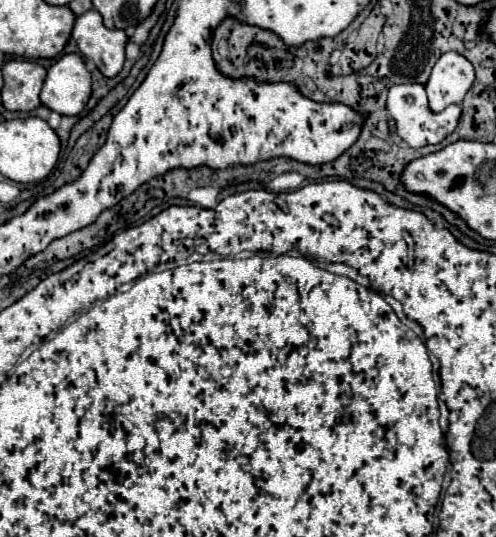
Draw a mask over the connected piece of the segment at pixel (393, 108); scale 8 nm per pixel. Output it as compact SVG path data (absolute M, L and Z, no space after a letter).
M417 83L393 85L389 89L389 97L387 97L387 111L396 122L397 136L402 141L409 139L407 143L411 143L411 147L423 147L423 145L437 145L437 143L441 143L449 133L453 133L453 129L457 127L459 115L461 115L461 107L459 105L449 105L441 113L431 111L425 87L417 85Z

